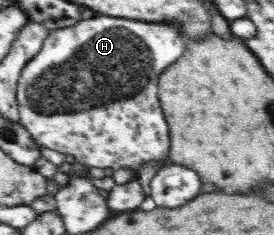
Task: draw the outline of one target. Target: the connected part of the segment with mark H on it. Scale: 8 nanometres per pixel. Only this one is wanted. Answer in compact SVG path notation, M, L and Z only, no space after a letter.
M95 16L89 20L78 20L77 24L67 26L67 28L56 28L49 31L49 36L45 38L39 52L34 54L21 68L19 78L16 80L16 106L18 106L18 114L20 115L20 124L31 134L31 136L39 144L45 148L56 150L61 154L73 155L78 165L83 164L92 168L93 172L99 173L104 168L118 170L119 168L130 168L136 175L143 164L151 162L151 160L165 160L168 154L169 136L167 136L167 124L165 118L159 110L159 100L155 98L157 94L157 86L155 86L155 72L163 70L163 66L167 66L167 62L173 62L179 54L183 54L183 28L173 24L173 22L147 22L143 20L129 20L129 18L107 18L103 20L103 16Z

